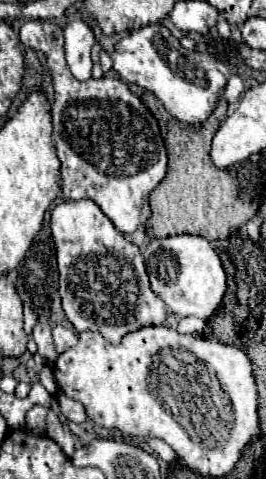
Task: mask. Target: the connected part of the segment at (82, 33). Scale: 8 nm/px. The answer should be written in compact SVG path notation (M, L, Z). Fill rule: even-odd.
M74 21L64 29L64 51L66 51L66 63L72 71L72 75L78 81L90 79L92 61L90 61L90 49L94 45L94 33L84 21Z

